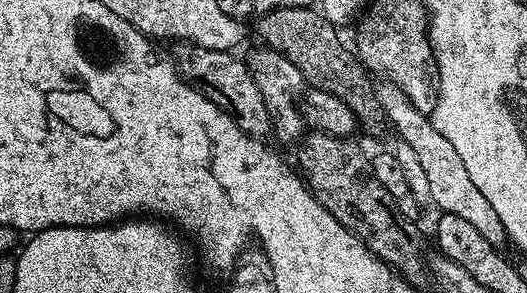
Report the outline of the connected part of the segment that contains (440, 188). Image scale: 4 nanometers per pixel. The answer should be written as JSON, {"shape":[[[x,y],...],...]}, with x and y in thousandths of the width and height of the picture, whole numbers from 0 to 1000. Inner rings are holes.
{"shape":[[[738,280],[717,287],[710,300],[710,317],[719,338],[721,372],[729,379],[736,423],[744,437],[750,433],[755,454],[751,464],[774,488],[793,532],[797,567],[812,608],[818,655],[816,689],[822,700],[827,696],[837,727],[865,734],[884,751],[886,761],[898,765],[924,829],[953,846],[964,819],[953,747],[941,730],[939,706],[918,676],[909,638],[896,621],[886,570],[879,560],[879,543],[873,539],[863,502],[825,440],[816,396],[795,379],[761,300]]]}

